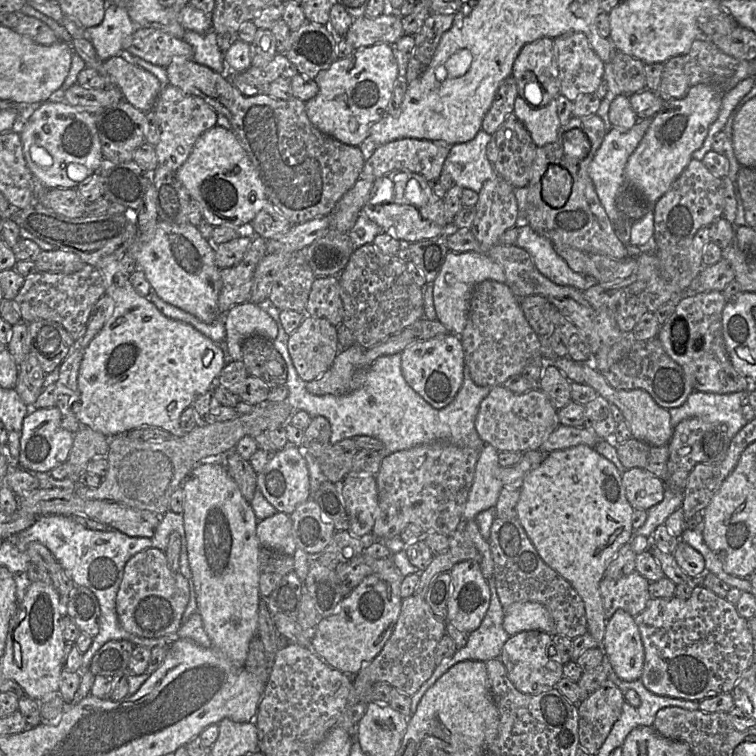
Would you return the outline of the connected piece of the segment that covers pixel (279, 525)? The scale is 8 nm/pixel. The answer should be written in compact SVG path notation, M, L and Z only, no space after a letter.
M276 512L258 522L257 537L262 547L293 556L297 546L292 535L292 523L288 514Z

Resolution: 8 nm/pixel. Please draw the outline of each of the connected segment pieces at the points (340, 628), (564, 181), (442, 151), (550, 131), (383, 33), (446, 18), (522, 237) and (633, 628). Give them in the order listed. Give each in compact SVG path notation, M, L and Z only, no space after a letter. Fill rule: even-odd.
M395 566L364 578L344 597L337 611L317 624L312 651L330 667L354 676L370 663L391 636L400 614L400 586L404 576Z
M560 165L548 166L541 179L543 200L553 208L562 207L571 193L573 180L570 173Z
M403 138L377 146L365 161L360 178L367 180L379 179L392 171L410 171L432 181L439 178L443 164L450 151L445 142L433 142L427 139Z
M517 96L513 114L525 126L537 147L553 142L561 124L557 114L557 100L543 107L534 107L525 96Z
M386 11L376 18L363 15L354 19L342 37L355 50L380 43L394 45L399 38L405 35L401 18L396 11Z
M431 14L425 19L414 36L414 51L408 61L405 80L412 82L427 68L436 51L442 35L450 29L453 14Z
M526 220L517 222L518 236L515 245L525 249L532 257L541 274L562 286L573 286L586 290L594 282L588 276L573 271L565 260L557 254L553 243L535 232Z
M622 609L607 620L602 644L616 675L624 681L640 679L644 647L634 617Z

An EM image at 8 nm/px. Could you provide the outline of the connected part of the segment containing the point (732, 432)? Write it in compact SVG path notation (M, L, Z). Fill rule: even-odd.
M693 391L684 404L668 409L672 427L685 419L696 417L712 423L726 433L728 438L733 438L748 422L741 412L748 393L715 394Z

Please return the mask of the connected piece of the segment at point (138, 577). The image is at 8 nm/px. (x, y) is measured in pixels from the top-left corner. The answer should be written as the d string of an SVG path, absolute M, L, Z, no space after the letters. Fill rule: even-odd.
M151 547L136 553L125 564L116 612L127 632L143 638L175 637L188 601L188 582L180 572L169 568L164 551Z

